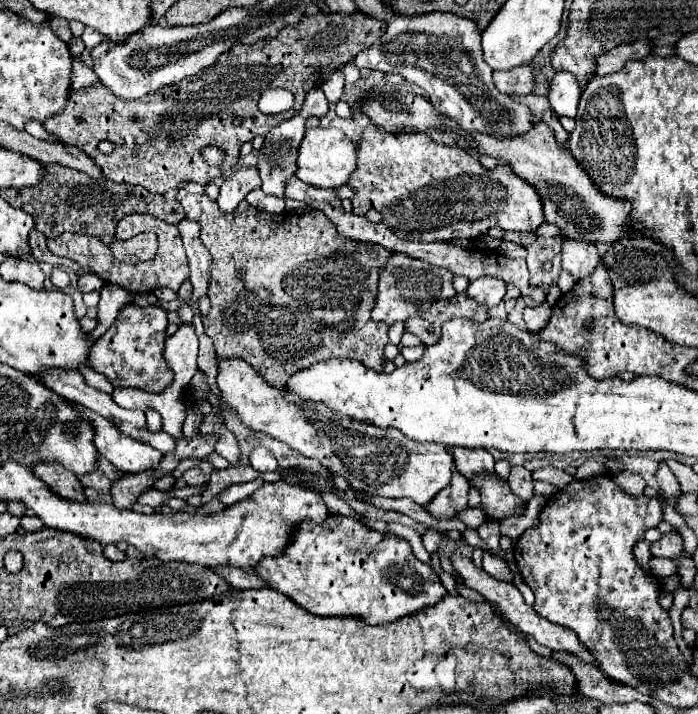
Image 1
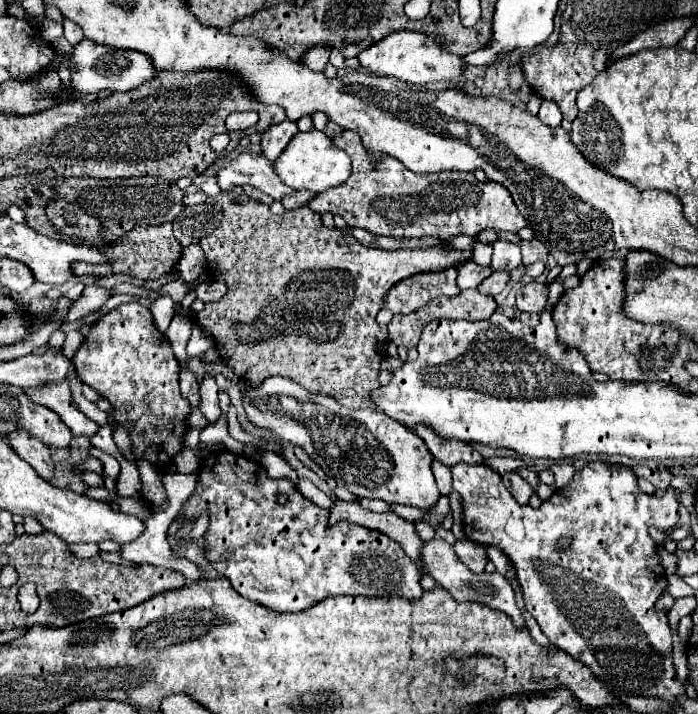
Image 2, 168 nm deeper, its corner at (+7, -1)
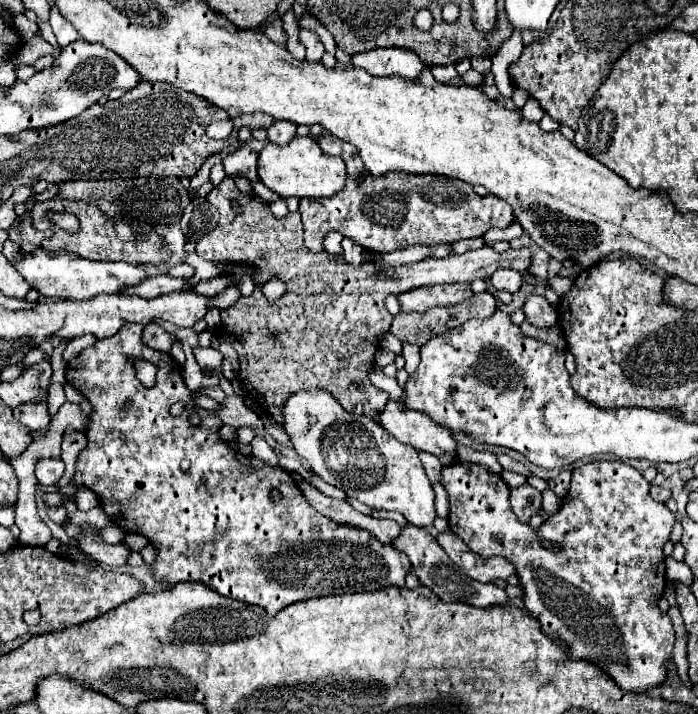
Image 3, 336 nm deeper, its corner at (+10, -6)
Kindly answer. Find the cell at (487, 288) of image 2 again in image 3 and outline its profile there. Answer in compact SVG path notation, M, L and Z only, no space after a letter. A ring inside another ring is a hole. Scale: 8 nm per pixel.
M500 268L492 274L492 286L496 290L506 290L514 294L520 290L520 284L522 284L522 276L512 268Z

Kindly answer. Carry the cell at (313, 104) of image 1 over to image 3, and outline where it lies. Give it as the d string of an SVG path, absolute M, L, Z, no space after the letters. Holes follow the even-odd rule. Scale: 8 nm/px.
M276 120L268 128L268 142L276 146L286 146L296 136L296 126L288 120Z

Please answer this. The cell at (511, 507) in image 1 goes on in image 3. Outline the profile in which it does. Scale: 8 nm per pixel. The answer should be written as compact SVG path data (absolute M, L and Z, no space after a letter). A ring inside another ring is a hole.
M452 462L452 464L444 466L444 470L442 470L442 486L446 488L446 492L450 496L450 518L448 518L450 530L456 536L460 536L474 554L480 554L482 558L504 556L504 558L508 558L514 564L518 580L520 580L520 586L522 586L522 592L524 592L524 610L530 616L534 616L538 622L542 622L542 630L544 630L544 634L548 638L552 638L562 648L566 648L566 656L568 658L588 660L588 662L596 664L602 672L606 672L612 680L616 680L616 684L618 684L618 688L622 692L642 694L648 688L660 686L660 684L666 682L666 662L672 658L674 628L672 628L672 620L658 608L656 602L662 598L664 588L666 588L666 578L664 578L666 570L664 570L664 552L662 552L662 546L670 540L670 530L676 524L676 514L670 512L662 502L656 502L656 500L650 498L650 492L648 492L650 484L644 480L644 476L636 468L632 468L626 462L588 462L588 464L578 466L578 468L572 470L572 484L570 484L566 496L562 498L562 504L560 504L558 512L550 516L550 518L554 518L554 524L556 524L556 544L562 546L562 552L556 554L556 588L554 590L550 590L550 550L542 548L542 542L550 540L550 518L546 522L542 522L540 530L534 530L534 528L530 528L530 524L522 524L520 520L516 520L516 516L514 516L514 512L510 508L509 486L498 474L492 474L492 472L488 472L486 468L482 468L478 464Z

